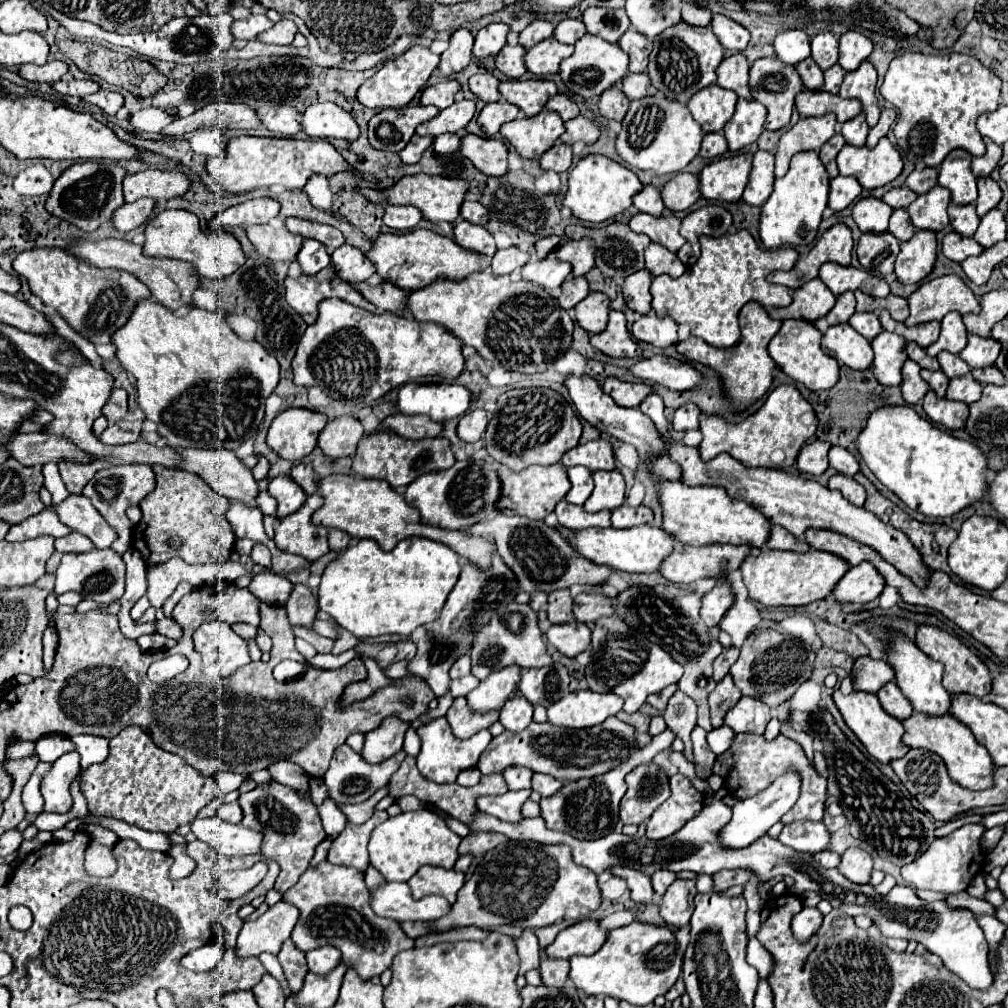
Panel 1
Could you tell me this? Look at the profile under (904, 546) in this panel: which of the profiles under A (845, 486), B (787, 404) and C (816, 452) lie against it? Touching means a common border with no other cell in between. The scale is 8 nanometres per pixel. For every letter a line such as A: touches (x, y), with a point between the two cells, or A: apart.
A: touches (844, 497)
B: touches (734, 459)
C: touches (806, 475)

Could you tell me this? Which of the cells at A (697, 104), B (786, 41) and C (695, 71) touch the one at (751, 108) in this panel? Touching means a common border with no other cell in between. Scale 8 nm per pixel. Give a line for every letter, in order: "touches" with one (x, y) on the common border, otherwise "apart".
A: touches (732, 115)
B: apart
C: apart

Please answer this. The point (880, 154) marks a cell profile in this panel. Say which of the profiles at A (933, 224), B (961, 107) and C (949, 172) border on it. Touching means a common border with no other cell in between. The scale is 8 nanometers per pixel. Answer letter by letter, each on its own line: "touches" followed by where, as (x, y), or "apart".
A: apart
B: touches (900, 152)
C: apart

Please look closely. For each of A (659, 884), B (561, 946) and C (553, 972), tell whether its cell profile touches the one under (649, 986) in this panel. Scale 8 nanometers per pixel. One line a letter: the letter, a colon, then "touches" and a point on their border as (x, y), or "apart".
A: apart
B: touches (591, 953)
C: touches (569, 969)

